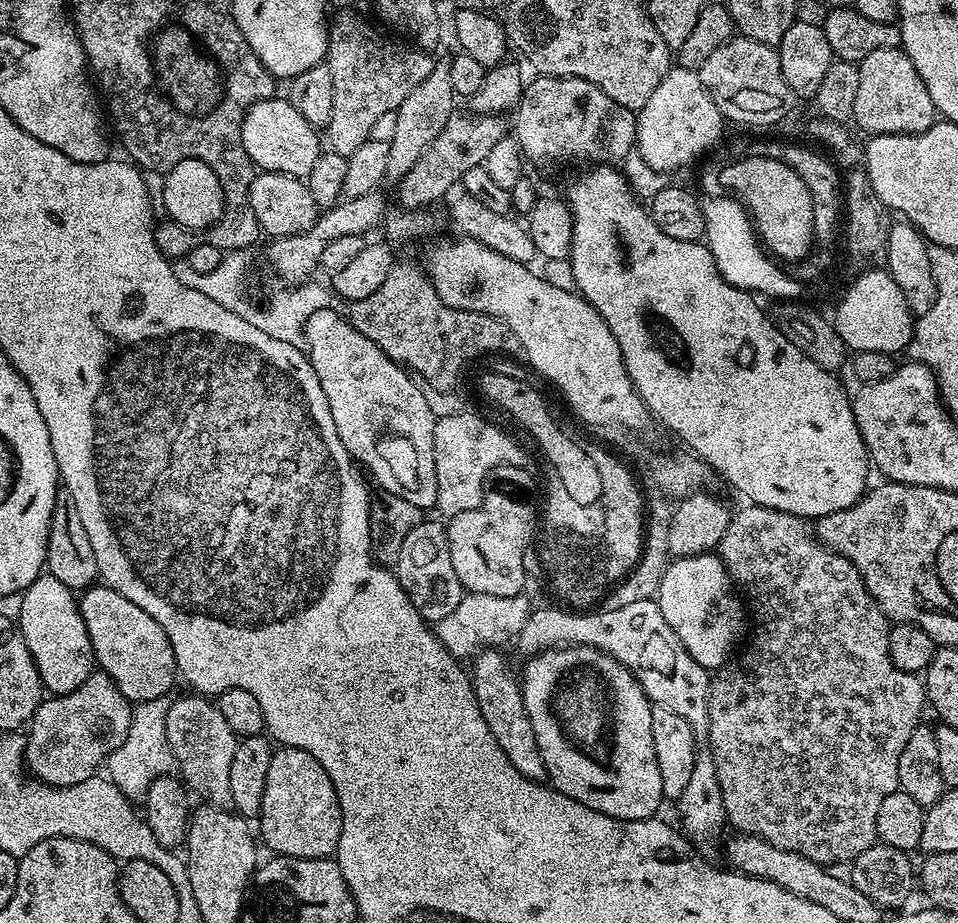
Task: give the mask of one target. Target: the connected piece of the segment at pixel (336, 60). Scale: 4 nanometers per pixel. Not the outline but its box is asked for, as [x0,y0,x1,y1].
[326,12,434,157]

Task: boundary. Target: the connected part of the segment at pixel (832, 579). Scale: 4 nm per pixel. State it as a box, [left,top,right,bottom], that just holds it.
[707,502,926,866]

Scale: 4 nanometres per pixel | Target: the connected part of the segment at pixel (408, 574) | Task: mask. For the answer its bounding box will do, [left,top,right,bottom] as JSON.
[394,519,466,622]

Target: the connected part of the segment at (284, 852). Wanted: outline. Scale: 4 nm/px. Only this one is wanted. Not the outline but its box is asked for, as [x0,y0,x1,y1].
[258,747,342,858]

